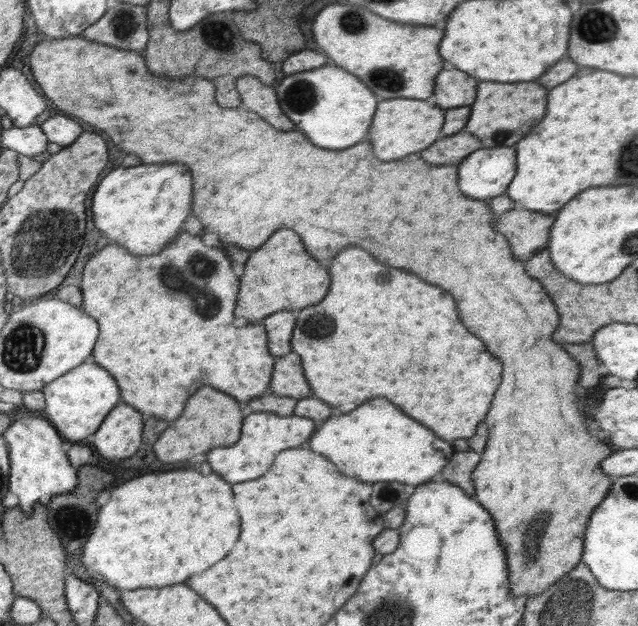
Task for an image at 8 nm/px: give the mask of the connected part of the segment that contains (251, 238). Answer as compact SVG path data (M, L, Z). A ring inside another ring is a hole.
M73 36L71 39L49 39L49 41L41 41L33 53L29 55L29 63L31 63L31 77L36 85L43 91L59 109L63 109L65 113L83 119L89 125L95 125L97 129L103 129L109 139L121 147L127 153L135 153L141 157L143 163L185 163L189 165L191 173L193 173L193 215L201 219L203 227L211 233L217 233L223 245L235 244L243 249L257 249L261 247L275 231L287 227L293 229L301 235L307 253L313 259L331 259L335 257L339 251L343 251L349 245L357 245L363 247L365 251L369 251L371 255L375 255L381 263L387 263L391 267L401 267L401 269L409 269L411 273L417 273L423 281L433 283L443 287L445 291L449 291L457 303L457 307L461 309L459 317L463 319L463 325L477 337L481 337L487 345L487 351L491 351L491 355L495 355L497 359L501 359L503 363L503 379L497 387L497 393L491 401L491 409L487 411L485 417L485 425L489 429L488 443L482 453L482 459L479 461L477 467L472 474L473 484L476 492L474 495L476 501L479 501L488 513L493 515L495 523L497 523L497 533L503 541L503 545L507 547L507 565L509 565L509 581L511 581L511 593L515 595L527 595L535 597L545 590L547 590L553 583L562 579L569 571L579 562L581 562L584 535L587 529L587 523L593 514L593 511L603 502L605 495L611 491L613 481L611 477L607 476L600 467L600 464L608 459L617 449L612 447L607 441L599 440L597 436L587 430L585 426L586 415L579 413L582 408L582 396L579 395L579 390L576 387L581 375L581 366L569 357L569 353L563 349L563 346L555 343L551 335L555 333L555 329L559 327L559 313L553 305L553 301L549 299L549 295L543 291L543 285L537 279L531 279L523 265L526 261L517 261L511 255L511 247L507 243L507 239L499 233L493 231L493 223L495 223L495 215L493 211L479 199L471 199L465 197L459 189L457 189L457 165L445 165L445 167L437 167L431 163L425 163L421 159L421 155L407 155L403 159L397 161L379 161L373 155L371 143L363 141L357 143L349 149L341 149L341 151L323 151L321 147L315 147L303 133L299 130L293 129L291 131L283 131L271 127L261 116L254 111L248 110L245 107L227 108L219 107L216 101L216 93L214 83L211 80L205 79L197 75L187 75L181 77L181 81L171 81L171 79L163 79L163 77L155 77L147 71L146 61L140 52L137 51L119 51L119 48L108 46L104 43L91 41L83 38L83 36Z

